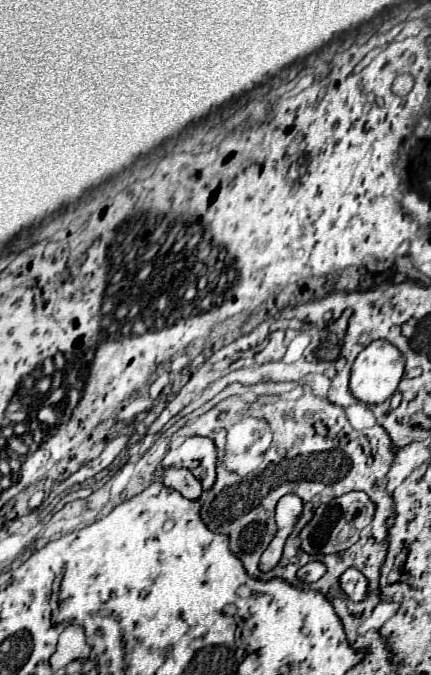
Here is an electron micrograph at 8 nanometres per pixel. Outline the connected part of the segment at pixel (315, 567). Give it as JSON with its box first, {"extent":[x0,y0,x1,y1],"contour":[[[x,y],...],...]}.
{"extent":[298,562,326,584],"contour":[[[310,562],[308,566],[302,566],[298,570],[298,578],[304,582],[304,584],[312,584],[316,580],[322,578],[322,574],[326,572],[326,566],[322,562]]]}

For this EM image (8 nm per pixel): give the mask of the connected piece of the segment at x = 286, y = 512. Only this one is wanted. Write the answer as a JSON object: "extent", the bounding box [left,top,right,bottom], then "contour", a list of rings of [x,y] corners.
{"extent":[276,494,302,524],"contour":[[[286,494],[276,506],[276,524],[296,524],[302,512],[302,500],[296,494]]]}

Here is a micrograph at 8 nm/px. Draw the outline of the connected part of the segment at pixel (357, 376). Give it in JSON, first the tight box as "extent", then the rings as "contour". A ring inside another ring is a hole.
{"extent":[350,340,404,404],"contour":[[[376,340],[358,354],[352,366],[350,392],[356,400],[364,404],[382,404],[386,398],[390,398],[396,392],[402,376],[404,376],[404,358],[400,350],[396,346],[390,346],[390,342],[386,340]]]}

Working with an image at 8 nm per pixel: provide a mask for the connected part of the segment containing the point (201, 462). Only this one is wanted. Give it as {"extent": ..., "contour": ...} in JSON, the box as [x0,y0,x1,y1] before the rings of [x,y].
{"extent":[162,436,216,490],"contour":[[[192,436],[184,440],[182,446],[172,448],[164,460],[162,466],[166,468],[188,468],[208,490],[214,484],[216,478],[216,446],[210,438]]]}

